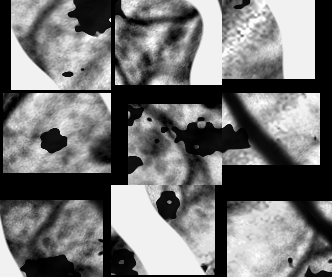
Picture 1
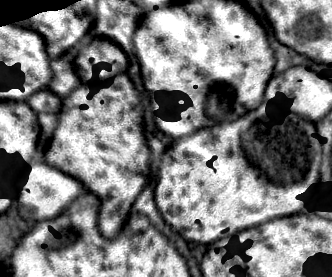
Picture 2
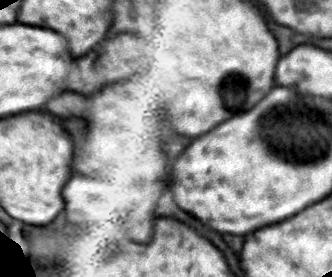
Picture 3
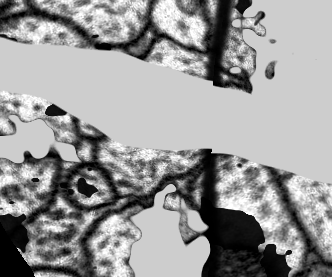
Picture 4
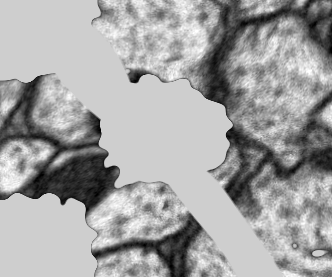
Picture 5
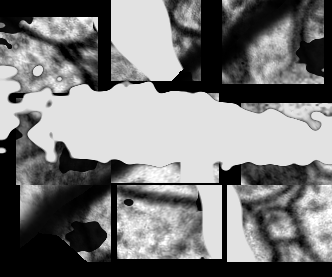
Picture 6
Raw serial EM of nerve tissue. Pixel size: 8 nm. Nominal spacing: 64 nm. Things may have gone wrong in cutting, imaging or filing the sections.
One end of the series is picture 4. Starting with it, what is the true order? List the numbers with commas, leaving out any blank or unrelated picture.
4, 1, 2, 3, 5, 6

